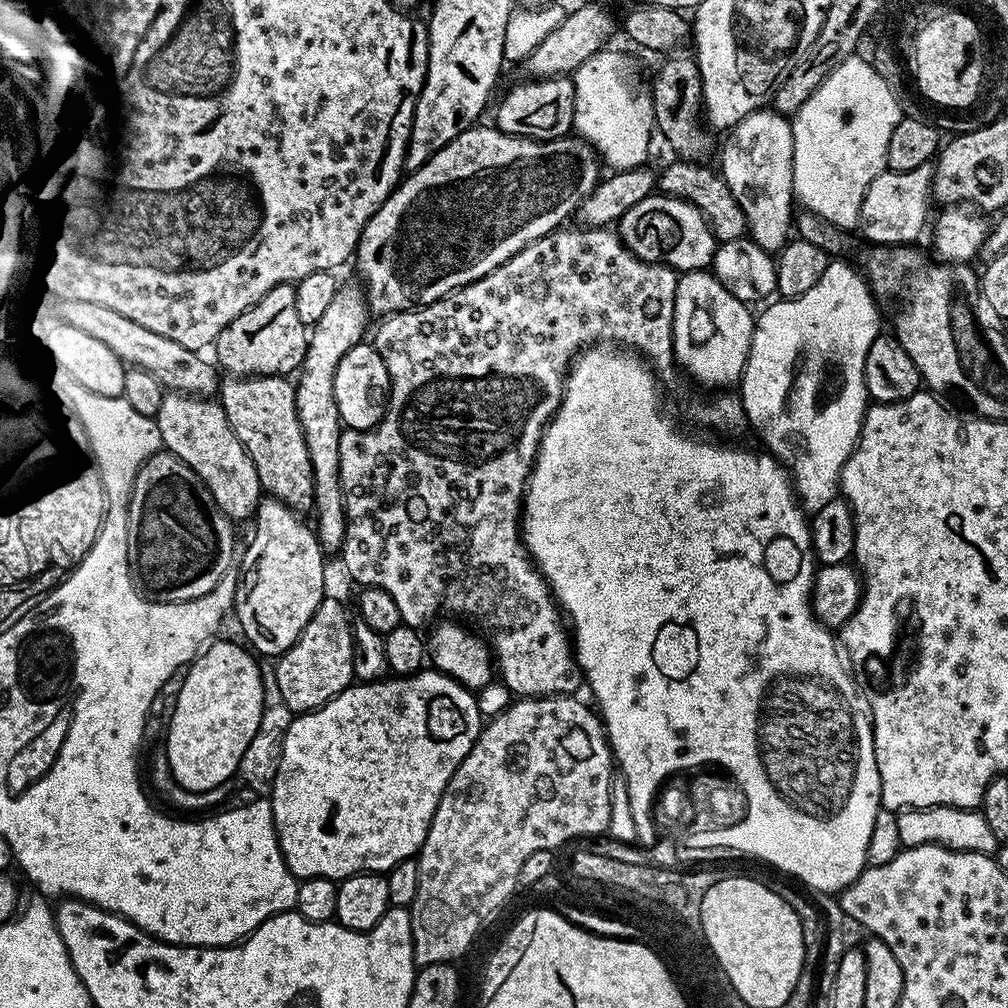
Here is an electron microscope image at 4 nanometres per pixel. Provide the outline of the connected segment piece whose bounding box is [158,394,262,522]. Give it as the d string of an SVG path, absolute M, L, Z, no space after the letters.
M168 394L165 395L158 423L161 445L183 464L190 466L198 478L202 478L214 502L218 502L229 520L251 521L262 503L258 470L254 470L250 454L246 454L242 442L238 442L224 413L223 404L212 398Z

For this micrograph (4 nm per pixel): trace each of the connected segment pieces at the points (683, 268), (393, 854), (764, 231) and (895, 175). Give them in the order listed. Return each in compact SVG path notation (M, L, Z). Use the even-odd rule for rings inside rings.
M663 194L647 196L642 198L642 202L638 202L638 206L630 206L630 210L626 210L626 214L618 222L618 235L639 260L645 260L647 264L666 264L677 274L711 269L718 247L716 235L708 225L708 219L694 205L678 199L677 196Z
M421 670L412 673L411 676L396 676L371 682L353 683L351 687L342 690L320 708L316 708L312 712L299 713L286 730L278 774L270 789L272 806L270 818L276 827L276 841L280 843L282 858L289 870L300 880L330 878L339 882L348 876L357 876L359 872L387 874L398 862L413 859L419 853L422 842L426 838L428 827L434 818L434 810L438 806L454 770L458 770L458 766L468 757L470 750L480 737L482 727L480 704L472 696L475 695L469 689L456 680L450 679L445 672Z
M775 110L752 112L742 118L742 122L738 122L727 136L718 171L746 214L747 235L762 250L779 253L788 243L794 228L792 125L789 117Z
M931 163L918 166L918 170L894 172L877 171L874 182L866 190L866 198L862 198L859 227L864 228L865 241L868 244L890 244L908 246L920 236L924 223L928 220L928 204L932 190L933 165Z

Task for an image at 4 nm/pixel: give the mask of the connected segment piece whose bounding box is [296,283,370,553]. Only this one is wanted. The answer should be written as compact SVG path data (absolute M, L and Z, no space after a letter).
M341 283L337 287L334 302L330 302L326 314L322 314L320 321L311 329L308 353L299 369L300 380L298 379L296 384L300 421L314 470L314 494L316 495L314 531L320 547L329 553L339 553L343 549L344 535L348 529L348 513L344 510L344 487L340 484L342 425L336 401L336 369L340 367L344 355L365 339L364 331L368 328L368 316L370 317L368 298L365 289L359 283L357 284Z

